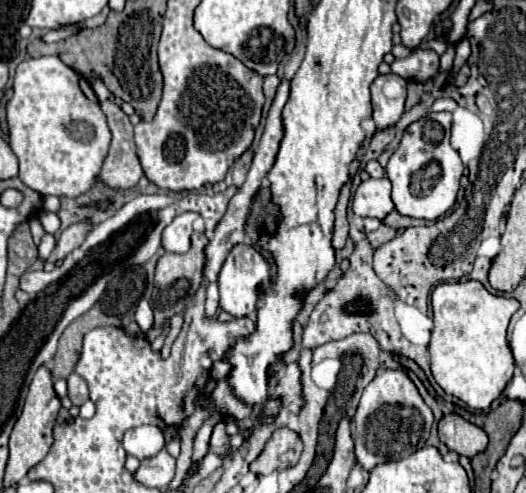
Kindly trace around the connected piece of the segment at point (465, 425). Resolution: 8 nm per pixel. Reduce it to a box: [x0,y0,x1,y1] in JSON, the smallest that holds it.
[438,414,488,458]

